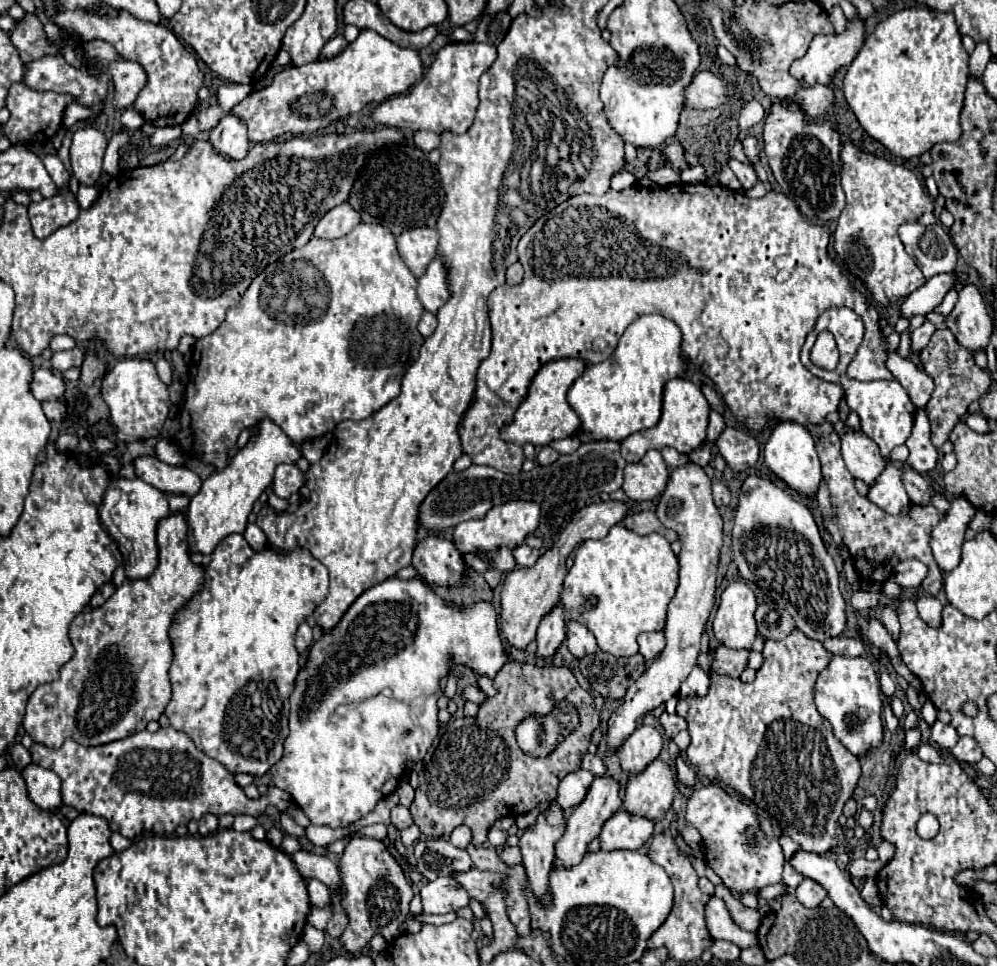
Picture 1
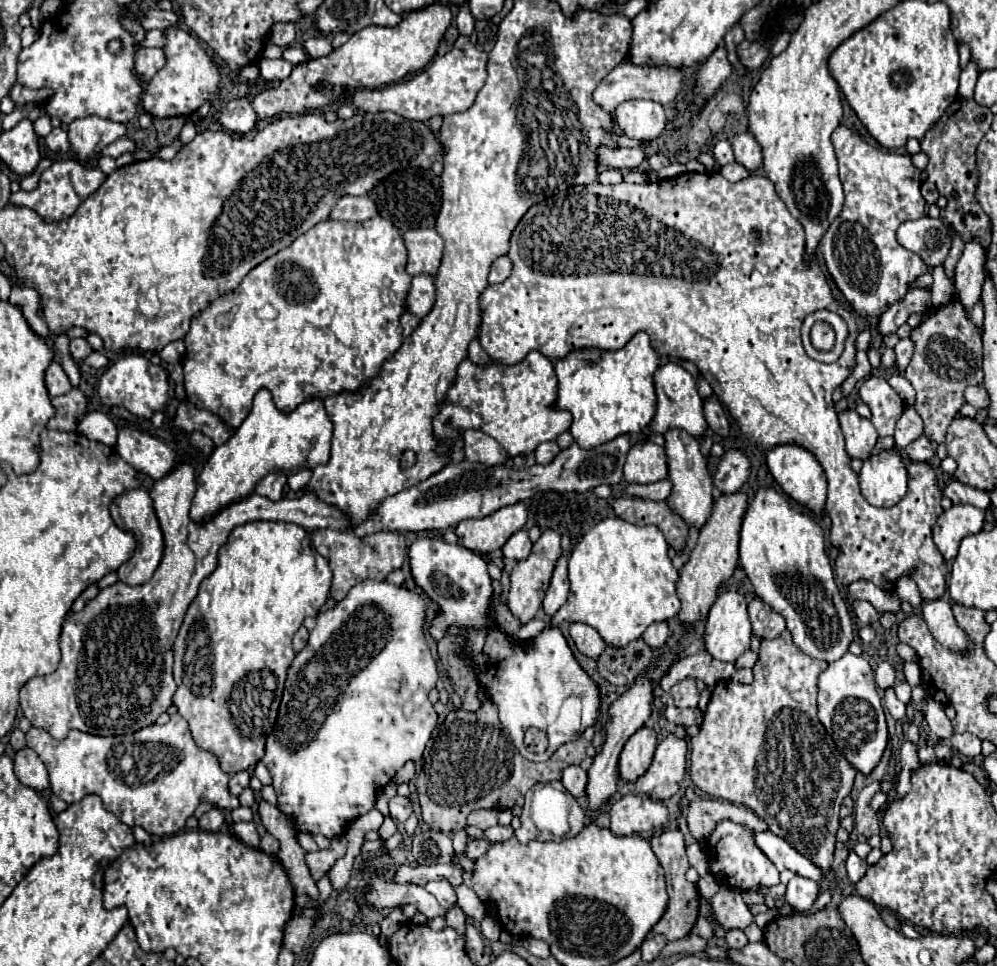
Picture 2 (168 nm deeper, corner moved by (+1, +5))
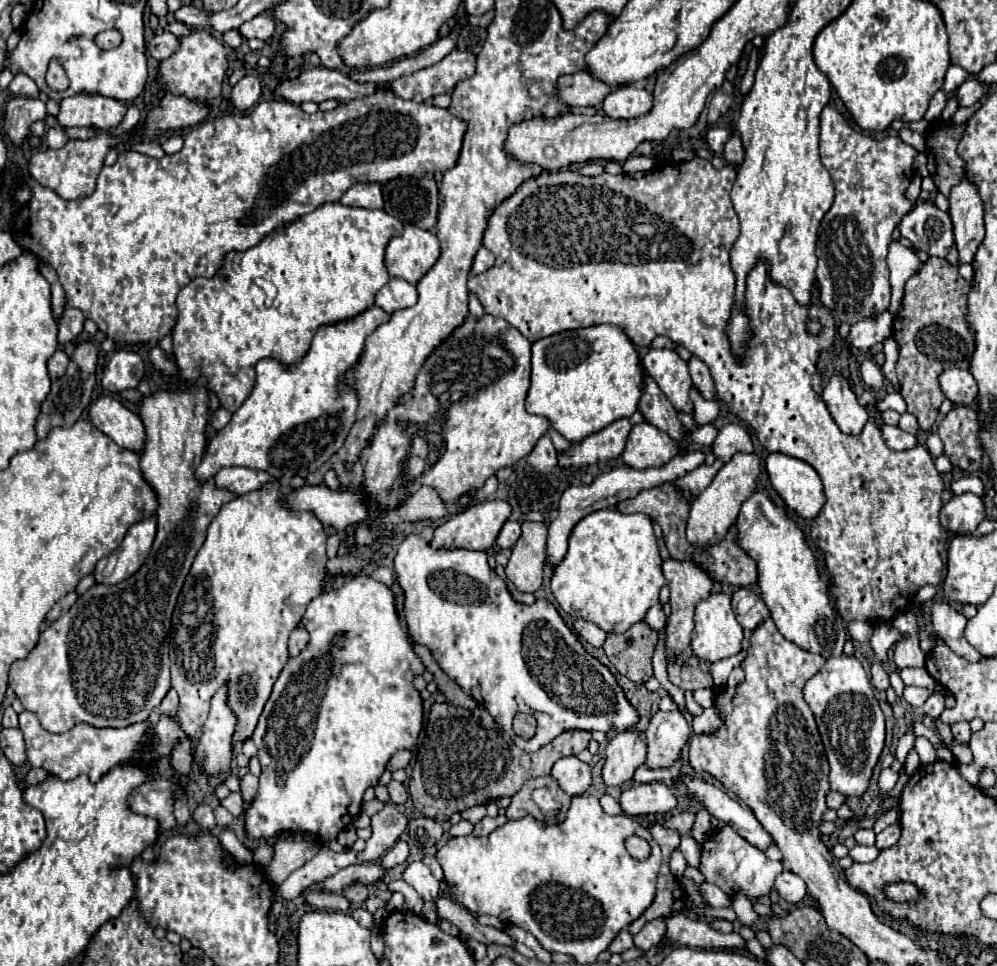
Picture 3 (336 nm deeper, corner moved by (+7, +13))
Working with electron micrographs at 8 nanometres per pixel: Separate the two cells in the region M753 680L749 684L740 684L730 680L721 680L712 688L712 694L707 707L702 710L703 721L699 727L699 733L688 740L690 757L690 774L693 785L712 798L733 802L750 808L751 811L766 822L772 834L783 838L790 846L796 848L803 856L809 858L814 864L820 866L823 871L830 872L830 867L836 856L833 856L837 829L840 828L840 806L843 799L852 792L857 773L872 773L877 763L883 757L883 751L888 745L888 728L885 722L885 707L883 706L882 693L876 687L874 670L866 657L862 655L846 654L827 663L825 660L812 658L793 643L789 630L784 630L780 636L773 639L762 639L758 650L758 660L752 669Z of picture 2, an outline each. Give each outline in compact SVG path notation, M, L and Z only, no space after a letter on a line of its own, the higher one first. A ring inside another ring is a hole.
M784 630L780 636L773 639L762 639L760 649L758 650L758 660L753 666L753 680L749 684L740 684L730 680L721 680L712 688L712 694L707 703L707 707L702 710L703 721L699 727L699 733L688 740L690 757L690 774L693 785L702 792L710 795L712 798L722 799L722 801L733 802L750 808L751 811L766 822L769 831L772 834L783 838L790 846L796 848L803 856L809 858L814 864L820 866L823 871L830 872L830 867L836 856L833 856L836 841L837 829L840 828L840 806L843 799L847 798L852 792L854 780L858 771L854 769L850 762L846 761L845 756L839 752L837 746L833 743L833 738L825 730L818 717L818 678L821 672L825 671L828 663L825 660L812 658L805 654L803 650L793 643L793 638L789 630Z
M846 654L830 662L818 678L818 717L846 761L858 773L872 773L888 745L888 728L882 693L876 687L874 670L866 657Z

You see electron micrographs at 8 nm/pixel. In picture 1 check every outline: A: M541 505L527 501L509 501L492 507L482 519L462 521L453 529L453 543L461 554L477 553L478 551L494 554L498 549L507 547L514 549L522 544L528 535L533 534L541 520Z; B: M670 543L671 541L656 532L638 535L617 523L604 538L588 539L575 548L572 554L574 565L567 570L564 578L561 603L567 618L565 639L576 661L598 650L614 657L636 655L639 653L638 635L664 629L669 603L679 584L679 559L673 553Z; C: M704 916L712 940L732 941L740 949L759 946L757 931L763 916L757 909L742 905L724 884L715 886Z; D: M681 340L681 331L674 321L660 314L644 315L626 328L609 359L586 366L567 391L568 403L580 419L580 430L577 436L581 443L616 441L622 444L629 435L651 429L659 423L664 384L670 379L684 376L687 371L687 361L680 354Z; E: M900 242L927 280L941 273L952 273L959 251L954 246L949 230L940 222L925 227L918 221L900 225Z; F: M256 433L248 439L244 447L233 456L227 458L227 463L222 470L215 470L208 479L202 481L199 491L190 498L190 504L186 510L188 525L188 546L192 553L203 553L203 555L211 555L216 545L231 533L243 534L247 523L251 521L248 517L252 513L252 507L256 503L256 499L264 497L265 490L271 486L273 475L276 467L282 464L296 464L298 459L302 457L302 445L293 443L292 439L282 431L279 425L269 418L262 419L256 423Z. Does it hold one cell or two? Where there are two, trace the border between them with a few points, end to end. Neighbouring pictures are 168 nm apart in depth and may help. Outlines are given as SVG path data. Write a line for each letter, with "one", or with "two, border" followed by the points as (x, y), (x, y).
A: one
B: two, border (567, 620), (571, 619), (583, 624), (595, 638), (599, 649)
C: two, border (713, 895), (717, 896), (724, 903), (729, 917), (736, 924), (744, 930), (756, 933)
D: one
E: one
F: one

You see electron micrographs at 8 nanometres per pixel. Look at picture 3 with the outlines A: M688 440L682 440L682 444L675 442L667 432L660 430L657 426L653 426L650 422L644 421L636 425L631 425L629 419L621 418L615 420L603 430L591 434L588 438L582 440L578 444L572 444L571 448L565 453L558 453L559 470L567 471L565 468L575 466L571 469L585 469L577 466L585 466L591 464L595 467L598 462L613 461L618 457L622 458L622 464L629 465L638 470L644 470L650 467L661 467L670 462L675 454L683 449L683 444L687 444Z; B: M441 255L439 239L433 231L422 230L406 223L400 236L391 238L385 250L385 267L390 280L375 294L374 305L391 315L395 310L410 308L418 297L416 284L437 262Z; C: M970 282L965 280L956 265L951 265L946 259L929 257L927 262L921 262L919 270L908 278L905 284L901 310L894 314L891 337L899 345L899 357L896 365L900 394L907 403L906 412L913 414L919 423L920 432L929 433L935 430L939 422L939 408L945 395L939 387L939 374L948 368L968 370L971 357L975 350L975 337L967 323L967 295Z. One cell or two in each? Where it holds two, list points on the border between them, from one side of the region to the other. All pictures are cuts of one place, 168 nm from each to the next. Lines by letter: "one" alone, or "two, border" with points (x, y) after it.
A: two, border (632, 425), (623, 449), (619, 454), (620, 456)
B: two, border (390, 278), (400, 277), (415, 285)
C: one

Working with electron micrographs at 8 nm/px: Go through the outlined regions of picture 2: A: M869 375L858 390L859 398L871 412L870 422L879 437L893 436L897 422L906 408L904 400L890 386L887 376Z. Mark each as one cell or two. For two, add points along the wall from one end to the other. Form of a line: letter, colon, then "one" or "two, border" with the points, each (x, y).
A: one

